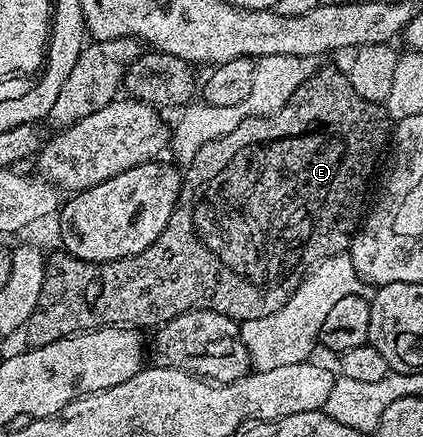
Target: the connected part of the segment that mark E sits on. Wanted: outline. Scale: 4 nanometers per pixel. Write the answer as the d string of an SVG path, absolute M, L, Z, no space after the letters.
M318 67L313 76L306 79L299 86L290 100L282 106L281 109L275 110L266 116L249 116L245 121L239 122L239 126L231 131L231 134L224 134L221 138L215 138L214 141L207 142L205 146L194 156L194 161L187 165L181 178L181 192L177 195L177 208L171 214L171 218L167 222L167 226L163 230L163 234L159 234L159 238L155 238L155 242L151 242L151 246L147 246L147 250L139 250L141 256L141 304L139 308L131 308L133 312L137 312L135 318L141 320L141 330L153 330L158 326L167 323L171 318L175 318L179 314L187 314L191 310L211 310L215 314L223 314L229 320L243 321L254 320L255 318L267 318L267 314L275 314L275 310L279 310L279 306L283 306L287 302L287 298L291 298L291 294L300 286L305 278L305 273L309 271L313 265L318 264L321 260L325 260L328 256L340 256L348 249L353 242L353 234L359 227L359 221L363 216L363 208L361 212L361 203L365 200L365 187L369 184L369 179L373 176L373 167L377 164L377 159L381 156L381 151L386 151L387 145L391 140L391 121L388 112L382 105L375 102L367 102L367 98L359 98L359 94L355 94L355 90L351 86L348 75L344 71L341 72L337 68Z

